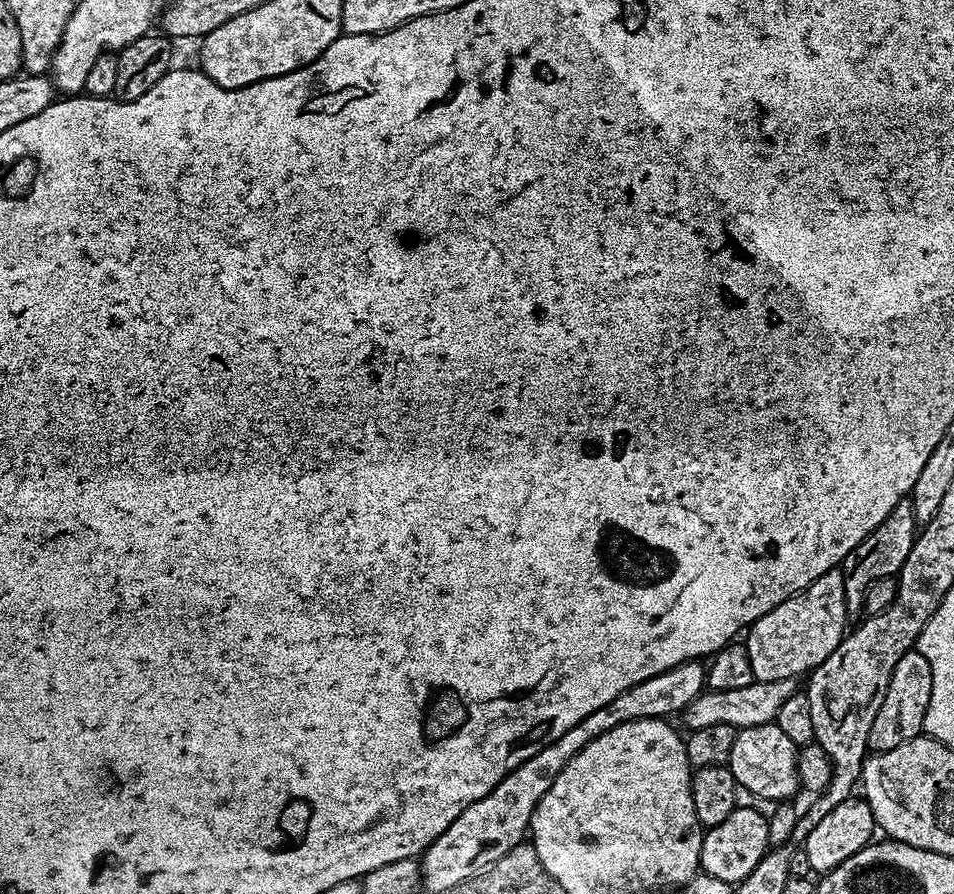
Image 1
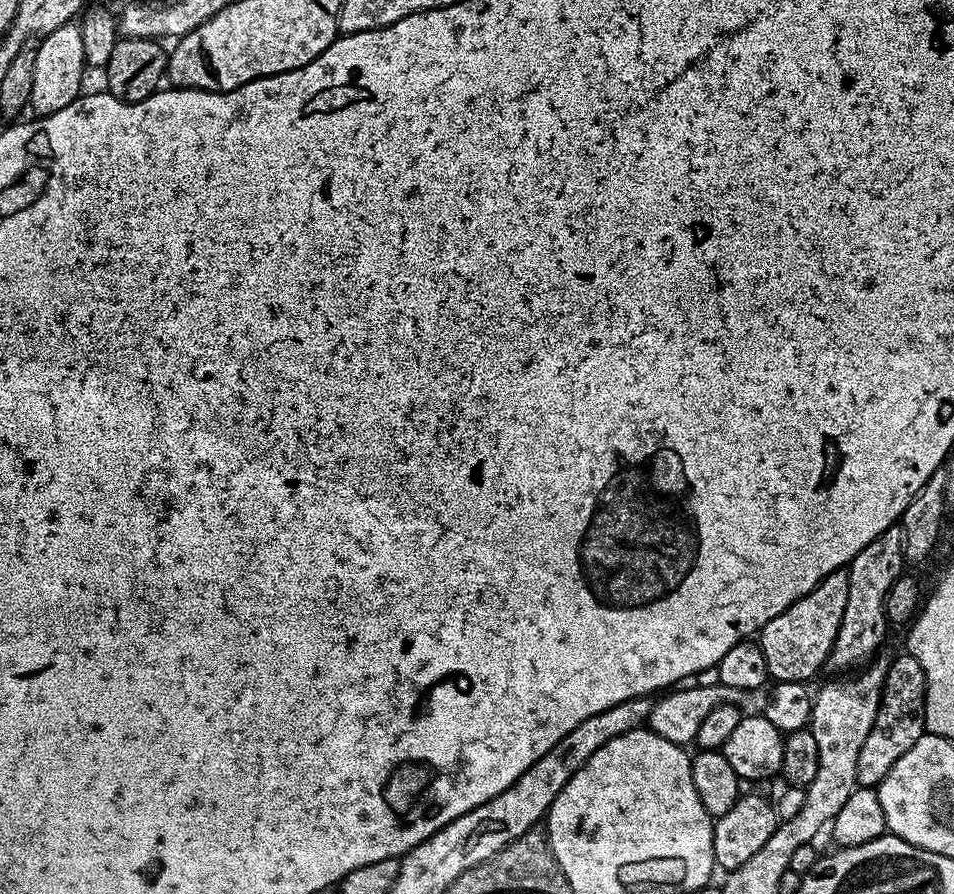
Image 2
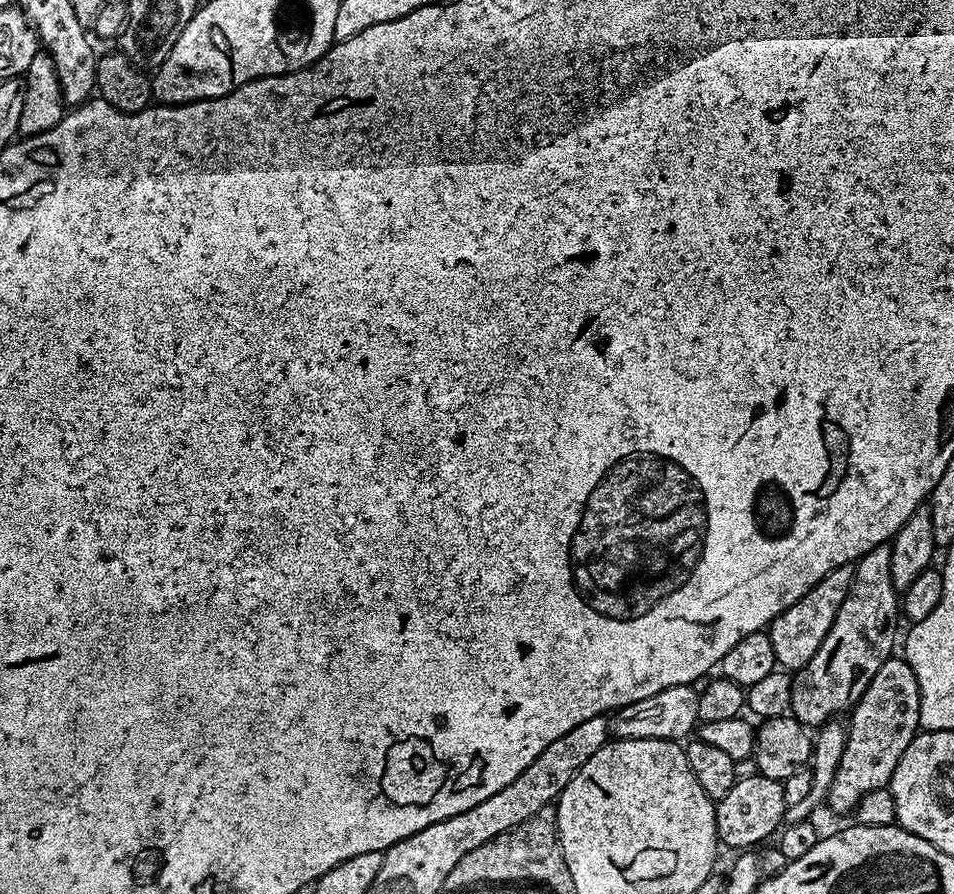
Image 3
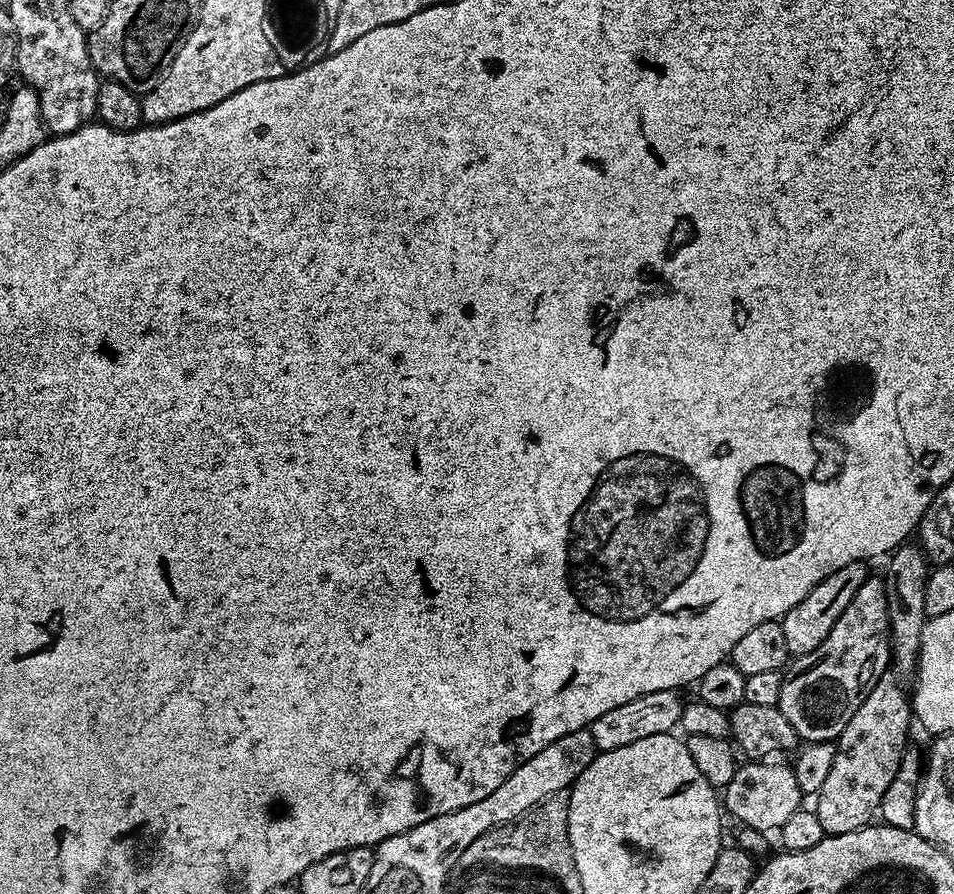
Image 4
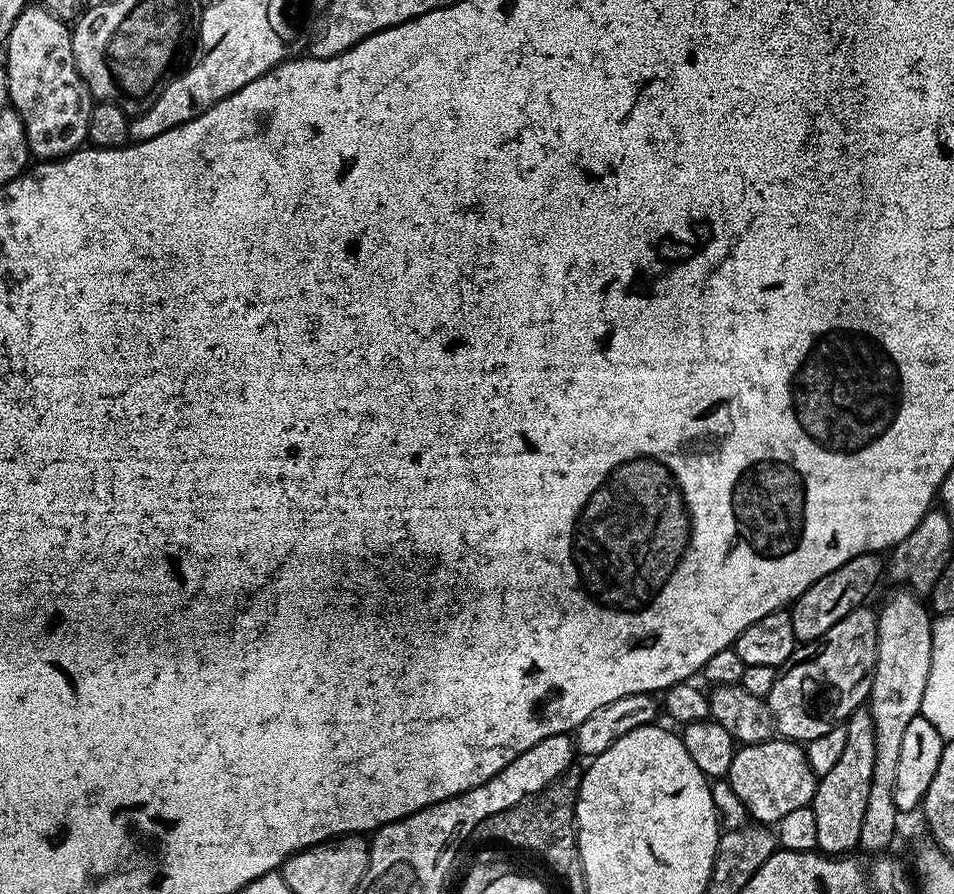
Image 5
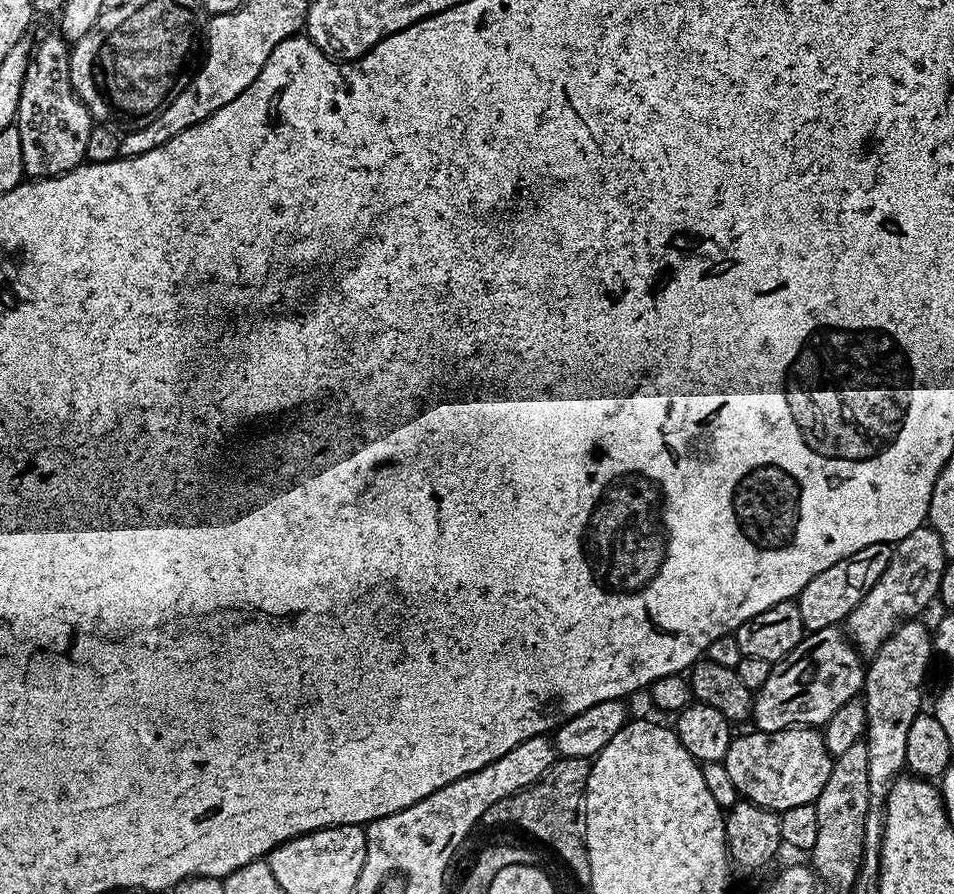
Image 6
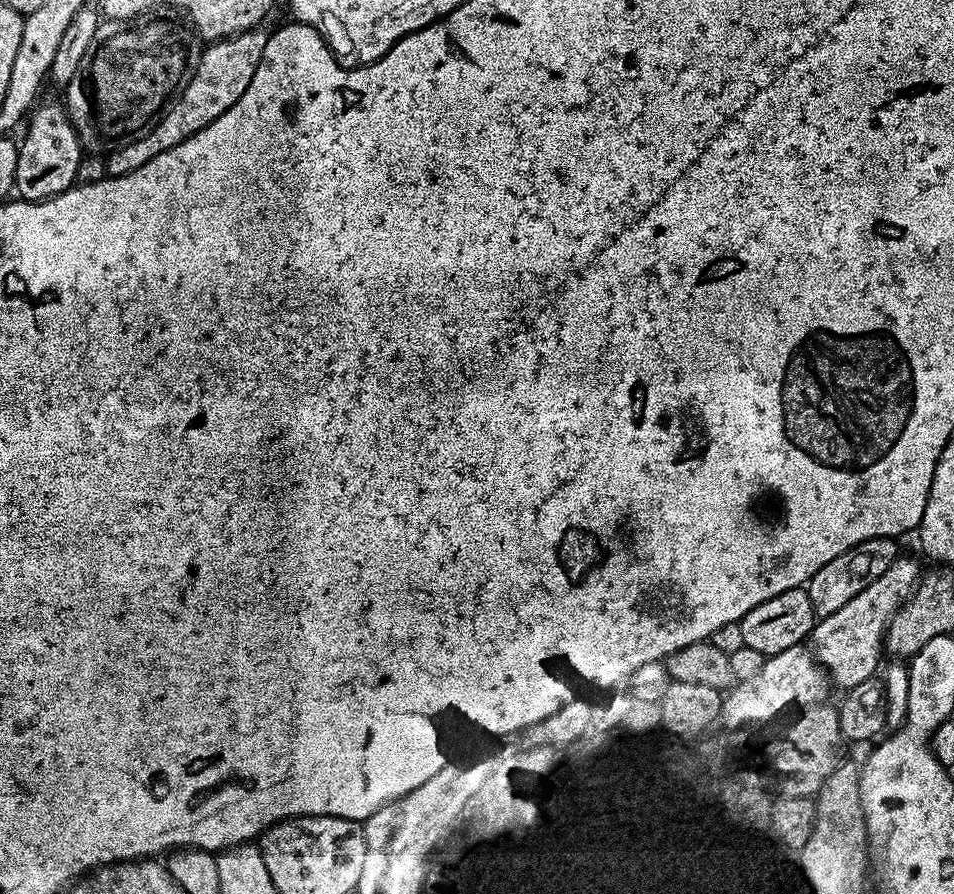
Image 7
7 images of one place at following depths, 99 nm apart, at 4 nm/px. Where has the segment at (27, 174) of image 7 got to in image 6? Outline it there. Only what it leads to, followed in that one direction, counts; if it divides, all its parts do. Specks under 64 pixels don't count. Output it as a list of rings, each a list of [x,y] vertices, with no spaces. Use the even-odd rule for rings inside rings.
[[[59,34],[44,36],[35,45],[22,78],[22,94],[14,126],[22,138],[22,166],[25,177],[45,180],[61,176],[85,163],[86,142],[94,127],[86,106],[76,97],[70,82],[70,44]]]

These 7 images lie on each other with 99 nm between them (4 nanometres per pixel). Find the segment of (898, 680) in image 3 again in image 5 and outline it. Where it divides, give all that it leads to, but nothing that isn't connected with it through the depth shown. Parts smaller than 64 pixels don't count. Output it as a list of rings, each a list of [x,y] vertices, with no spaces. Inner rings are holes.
[[[861,706],[846,721],[846,746],[838,762],[825,776],[819,777],[811,808],[818,825],[816,848],[825,856],[842,856],[857,851],[862,834],[866,798],[870,798],[870,780],[874,778],[874,718]]]

